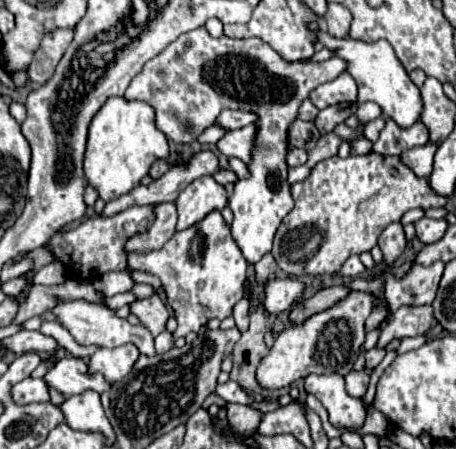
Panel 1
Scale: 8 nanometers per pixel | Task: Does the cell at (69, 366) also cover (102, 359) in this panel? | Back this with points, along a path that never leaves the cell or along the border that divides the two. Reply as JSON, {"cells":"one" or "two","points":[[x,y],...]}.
{"cells":"two","points":[[86,361],[89,374],[102,374],[104,376],[104,379],[109,384],[111,384]]}

